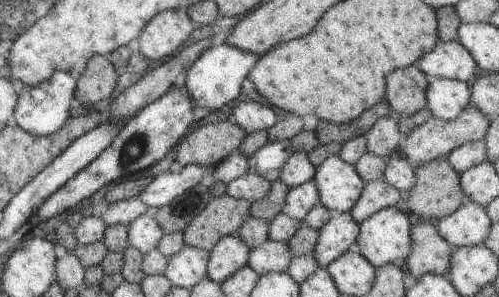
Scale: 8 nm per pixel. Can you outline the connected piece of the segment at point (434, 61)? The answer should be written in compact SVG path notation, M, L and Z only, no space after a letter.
M456 40L438 41L428 53L416 59L411 66L431 79L448 78L461 82L468 81L472 74L478 72L465 46Z

